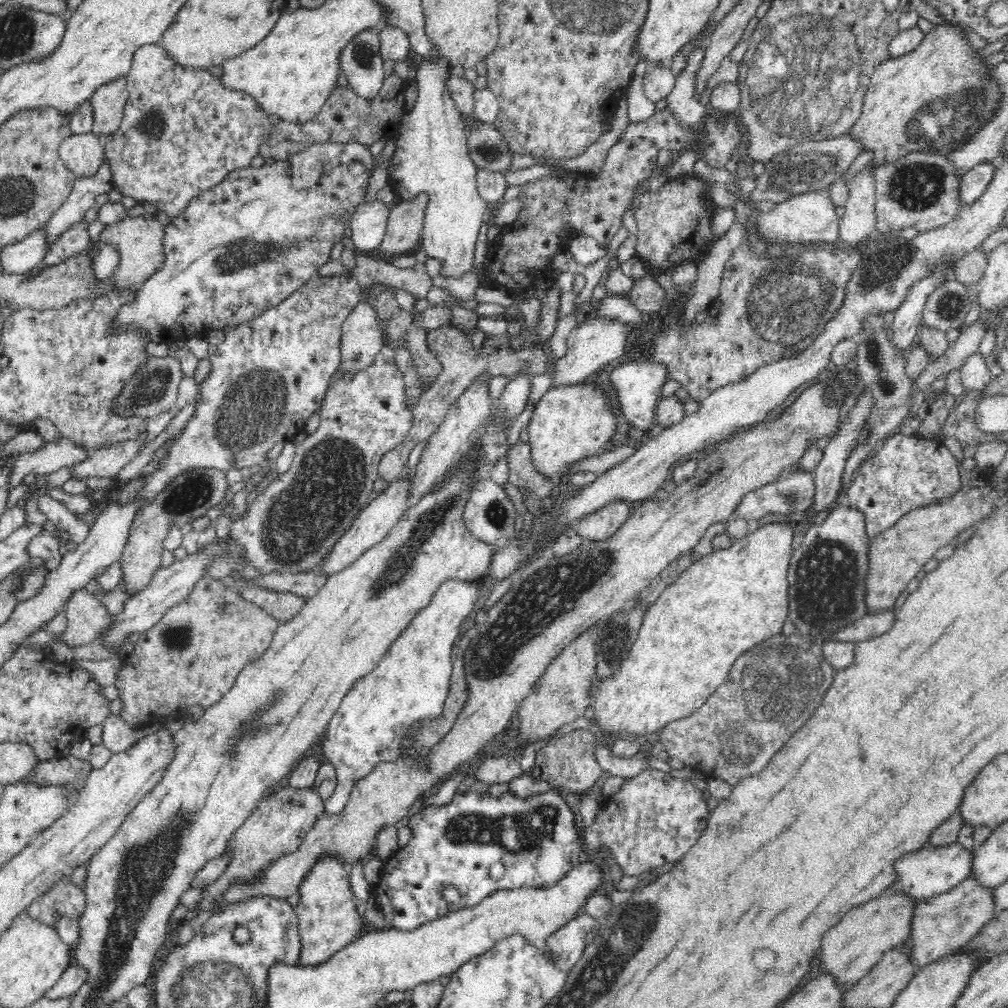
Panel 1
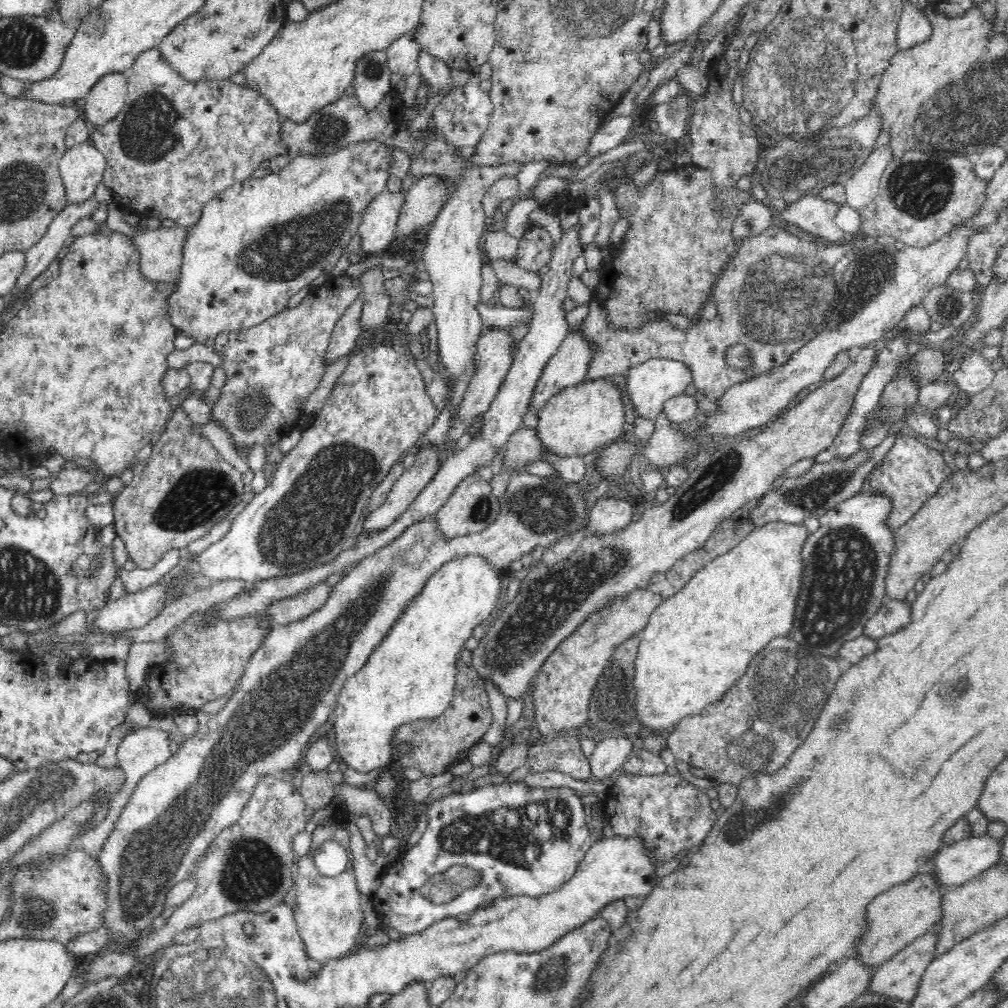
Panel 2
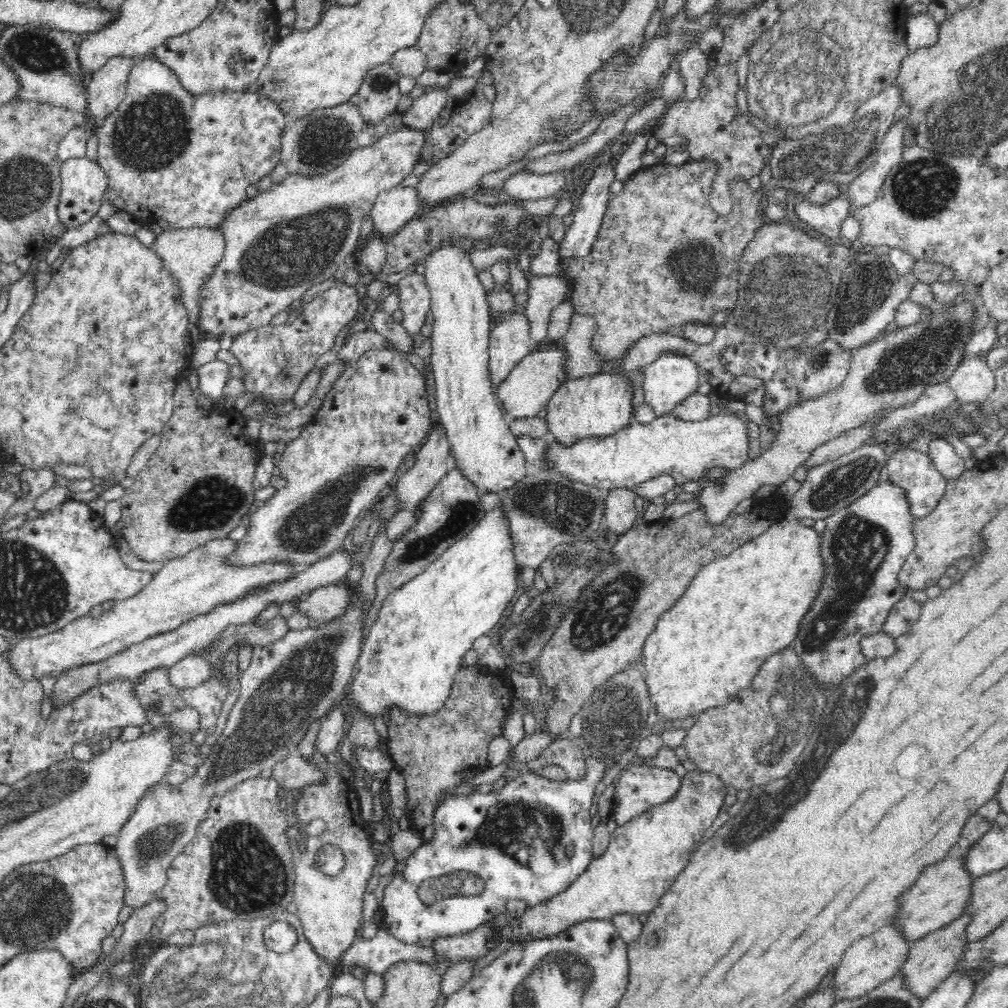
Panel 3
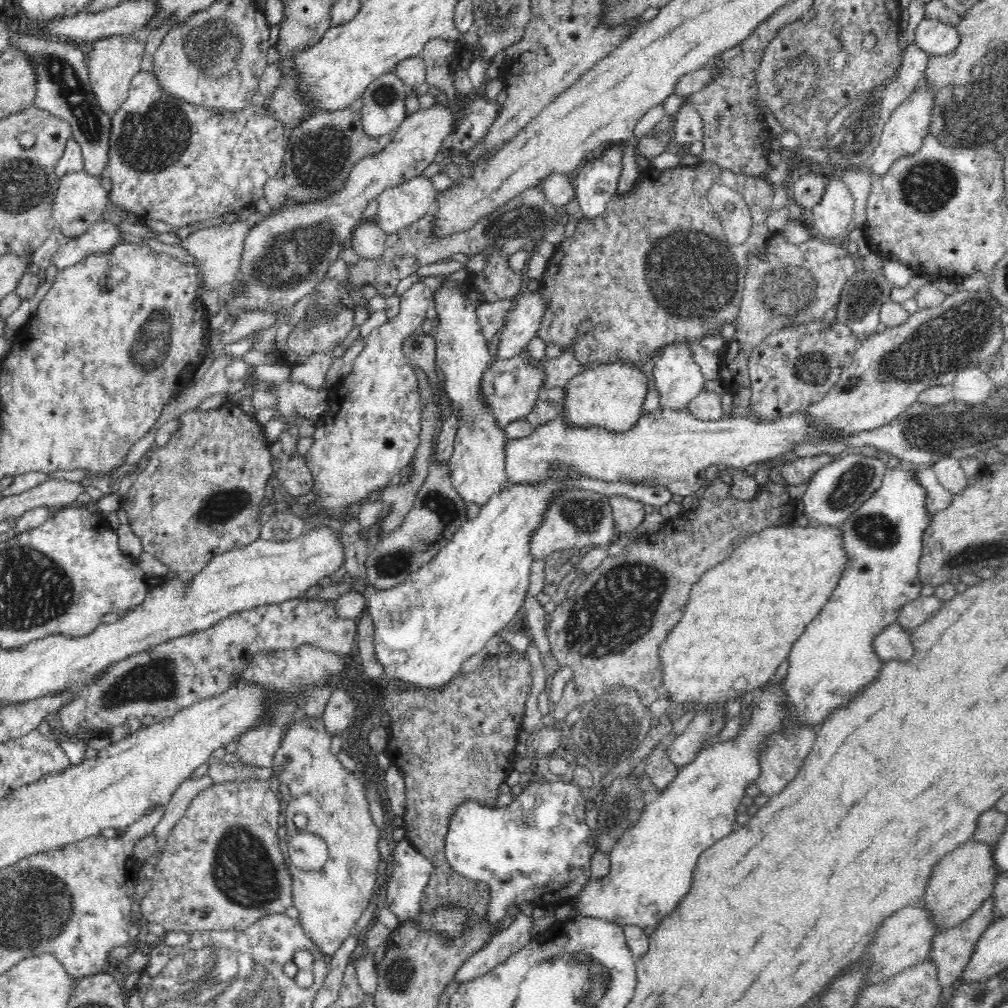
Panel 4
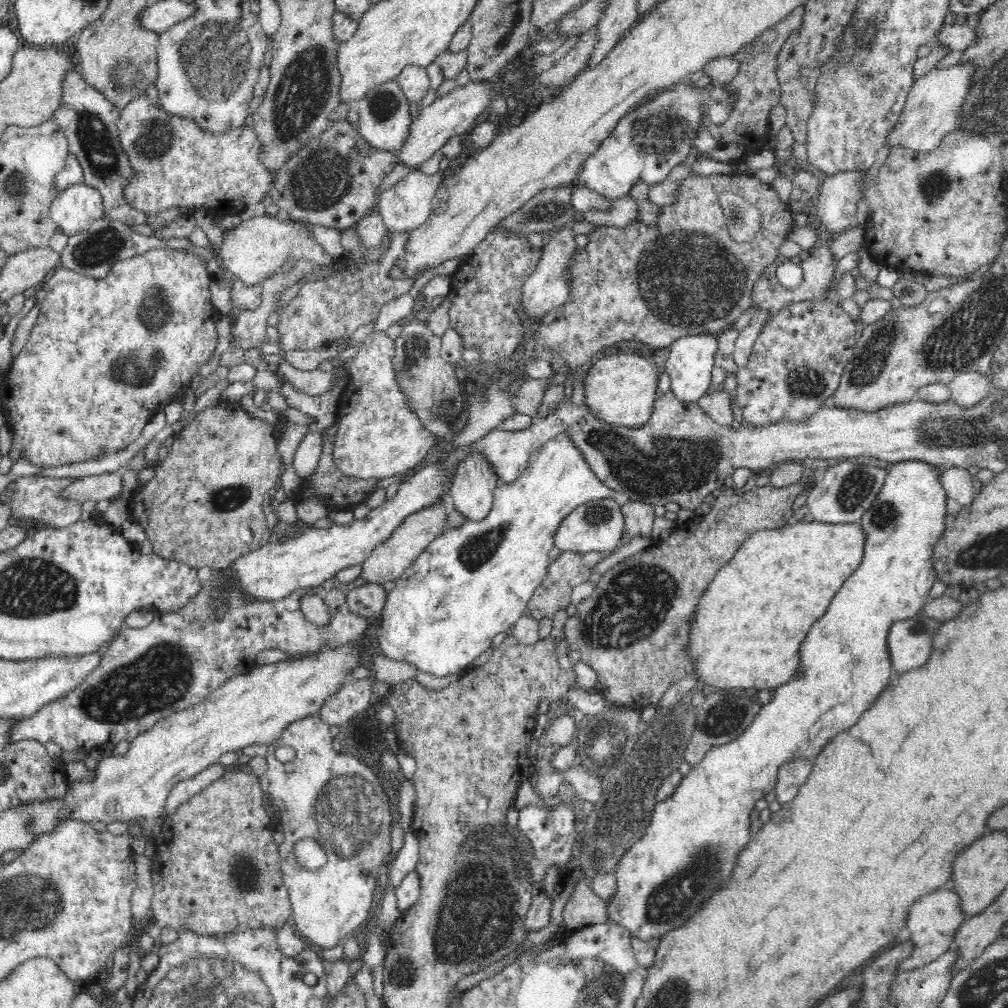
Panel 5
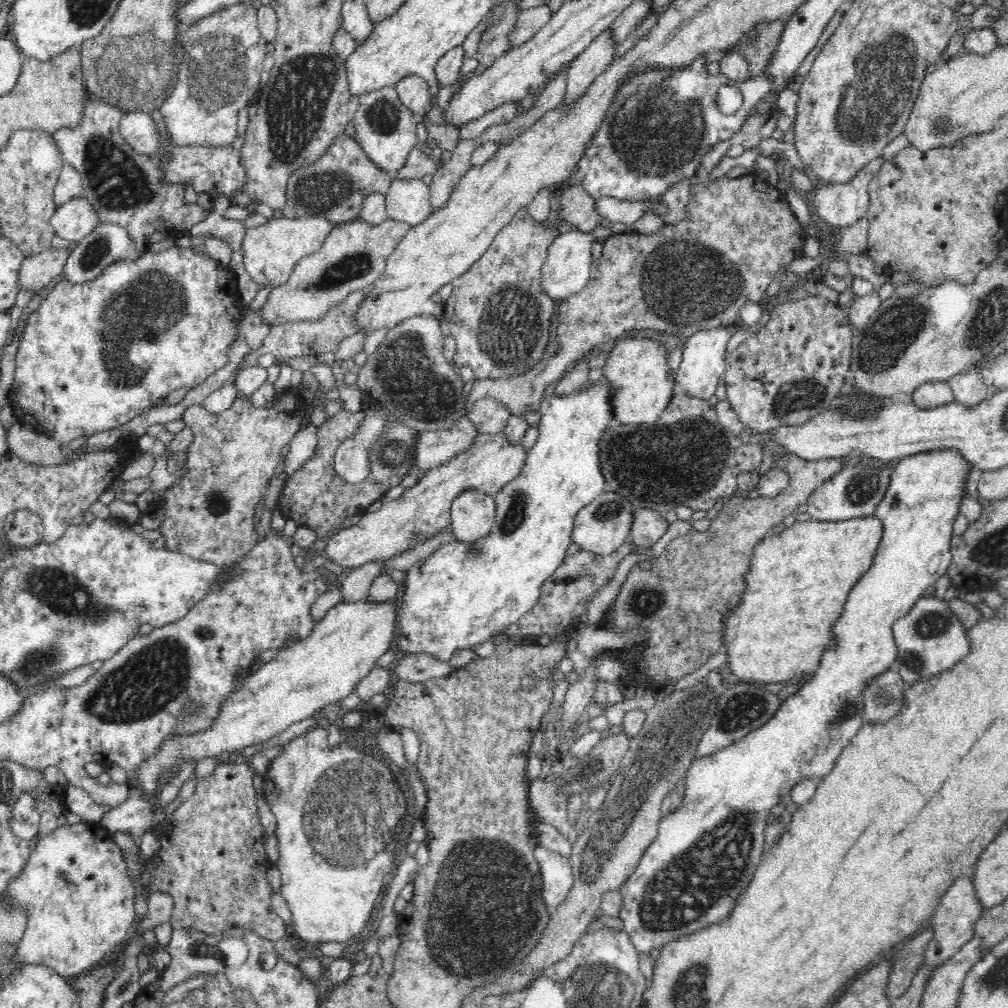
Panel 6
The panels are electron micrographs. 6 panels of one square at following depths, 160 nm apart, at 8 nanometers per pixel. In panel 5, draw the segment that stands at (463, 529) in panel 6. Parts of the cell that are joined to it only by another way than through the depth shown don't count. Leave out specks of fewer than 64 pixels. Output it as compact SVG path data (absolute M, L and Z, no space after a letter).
M472 450L455 466L452 482L449 484L449 495L452 496L456 510L462 512L467 520L486 518L492 508L494 490L500 484L499 474L492 467L492 461L486 453Z

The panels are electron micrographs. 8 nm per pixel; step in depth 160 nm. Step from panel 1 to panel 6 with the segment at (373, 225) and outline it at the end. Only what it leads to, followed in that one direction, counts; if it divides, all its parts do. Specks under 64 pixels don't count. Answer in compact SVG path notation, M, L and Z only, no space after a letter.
M394 178L385 194L385 211L389 222L400 222L404 228L422 224L432 211L428 184L422 179Z

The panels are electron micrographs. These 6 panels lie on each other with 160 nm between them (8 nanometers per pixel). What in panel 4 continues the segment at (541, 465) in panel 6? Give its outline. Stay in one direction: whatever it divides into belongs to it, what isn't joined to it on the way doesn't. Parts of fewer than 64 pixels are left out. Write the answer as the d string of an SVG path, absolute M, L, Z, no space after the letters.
M567 479L566 481L547 481L542 484L536 484L532 487L530 484L514 484L512 487L504 490L503 492L494 494L492 499L484 504L481 514L474 519L469 519L464 526L454 534L453 542L449 543L440 553L436 554L433 560L428 564L428 566L423 567L418 570L417 573L410 574L398 585L394 586L392 589L376 591L374 588L368 586L367 579L365 577L359 578L348 578L350 581L350 588L352 591L356 591L361 594L365 601L367 602L367 610L371 613L373 617L374 624L374 634L373 634L373 657L375 661L381 666L381 680L378 680L378 684L381 687L385 685L386 682L402 682L402 684L408 684L408 686L414 686L414 689L418 689L423 692L433 692L442 689L448 682L452 680L456 675L460 673L460 666L465 660L468 660L473 654L478 653L482 648L485 647L486 642L496 635L500 630L505 631L508 629L509 624L513 621L514 616L517 614L518 610L525 601L526 595L529 592L529 570L530 565L534 562L529 554L528 542L530 542L529 534L537 529L538 524L540 524L540 519L544 510L554 506L556 504L550 503L552 496L556 494L556 491L562 490L562 488L584 488L585 490L592 490L593 492L600 492L605 494L605 496L612 496L614 494L624 494L633 500L639 501L644 505L652 505L655 508L660 508L666 505L673 498L673 493L664 485L658 482L656 486L652 484L643 484L642 482L638 484L632 483L602 483L601 481L590 481L588 479Z

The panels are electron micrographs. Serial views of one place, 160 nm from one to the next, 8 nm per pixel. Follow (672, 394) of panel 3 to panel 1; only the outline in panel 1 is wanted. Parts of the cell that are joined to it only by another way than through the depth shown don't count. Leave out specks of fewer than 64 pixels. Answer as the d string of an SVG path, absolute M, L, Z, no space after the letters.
M630 361L617 366L610 374L610 386L620 404L620 412L636 428L646 430L655 423L655 408L661 398L662 386L668 382L667 370L657 361Z

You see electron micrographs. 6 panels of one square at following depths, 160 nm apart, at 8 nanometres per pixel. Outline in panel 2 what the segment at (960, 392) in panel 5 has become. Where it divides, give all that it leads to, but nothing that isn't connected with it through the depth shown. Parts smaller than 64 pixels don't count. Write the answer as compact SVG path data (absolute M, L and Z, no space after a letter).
M975 349L962 358L951 380L962 392L972 395L992 385L994 375L991 360L984 358L982 353Z

